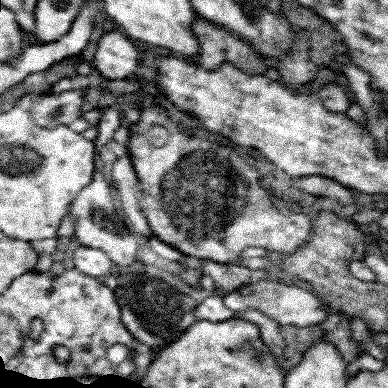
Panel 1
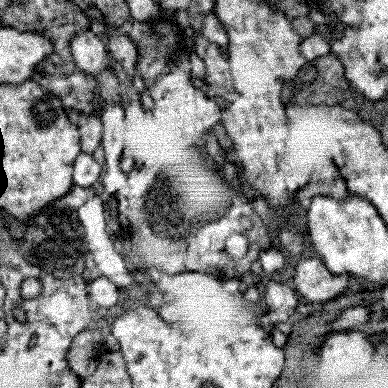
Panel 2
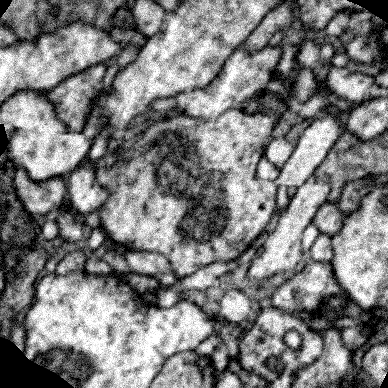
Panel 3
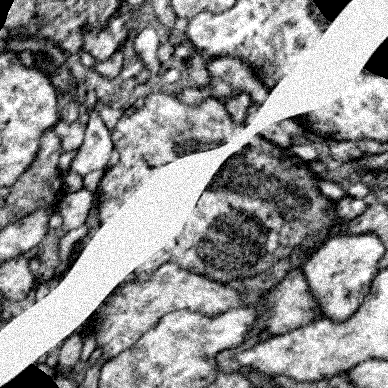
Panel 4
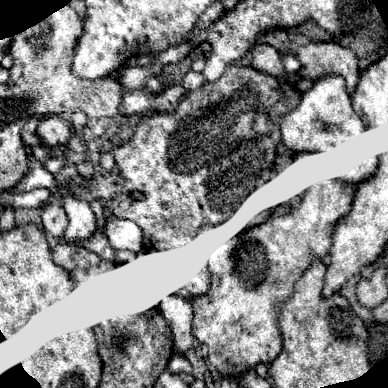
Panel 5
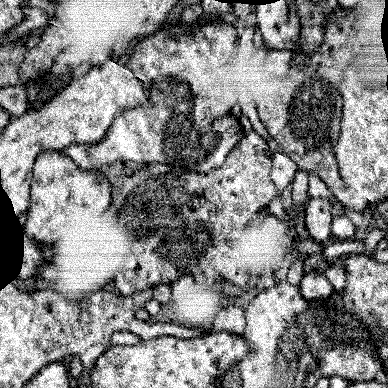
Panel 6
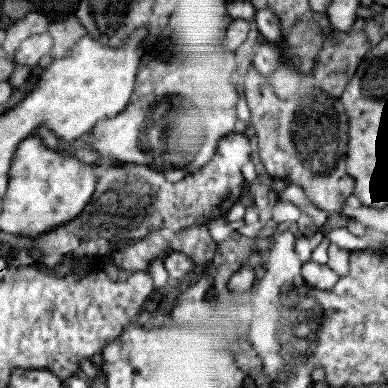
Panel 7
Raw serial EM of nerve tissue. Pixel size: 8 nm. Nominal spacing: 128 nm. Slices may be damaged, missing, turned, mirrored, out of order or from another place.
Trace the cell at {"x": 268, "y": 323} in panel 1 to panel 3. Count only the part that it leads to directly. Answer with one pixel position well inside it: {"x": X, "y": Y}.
{"x": 329, "y": 219}

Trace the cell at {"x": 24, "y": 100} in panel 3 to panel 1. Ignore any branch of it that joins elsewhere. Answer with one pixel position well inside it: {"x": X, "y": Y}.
{"x": 151, "y": 10}

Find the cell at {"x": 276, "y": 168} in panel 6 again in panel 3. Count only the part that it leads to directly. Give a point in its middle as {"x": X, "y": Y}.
{"x": 282, "y": 250}

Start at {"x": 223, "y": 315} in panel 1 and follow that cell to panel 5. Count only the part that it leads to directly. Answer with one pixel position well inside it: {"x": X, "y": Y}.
{"x": 54, "y": 219}

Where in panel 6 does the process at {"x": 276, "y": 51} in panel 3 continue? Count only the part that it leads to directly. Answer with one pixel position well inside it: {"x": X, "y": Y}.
{"x": 177, "y": 84}

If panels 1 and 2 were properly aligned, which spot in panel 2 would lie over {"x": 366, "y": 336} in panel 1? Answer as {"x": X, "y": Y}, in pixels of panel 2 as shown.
{"x": 73, "y": 9}

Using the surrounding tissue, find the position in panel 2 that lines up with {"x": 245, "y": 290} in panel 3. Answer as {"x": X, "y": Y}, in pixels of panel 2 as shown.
{"x": 101, "y": 267}

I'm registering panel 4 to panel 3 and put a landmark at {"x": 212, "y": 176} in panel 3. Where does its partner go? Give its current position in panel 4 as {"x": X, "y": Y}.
{"x": 204, "y": 234}

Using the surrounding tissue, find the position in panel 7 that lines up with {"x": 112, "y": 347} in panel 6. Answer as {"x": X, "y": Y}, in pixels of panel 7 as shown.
{"x": 111, "y": 336}

